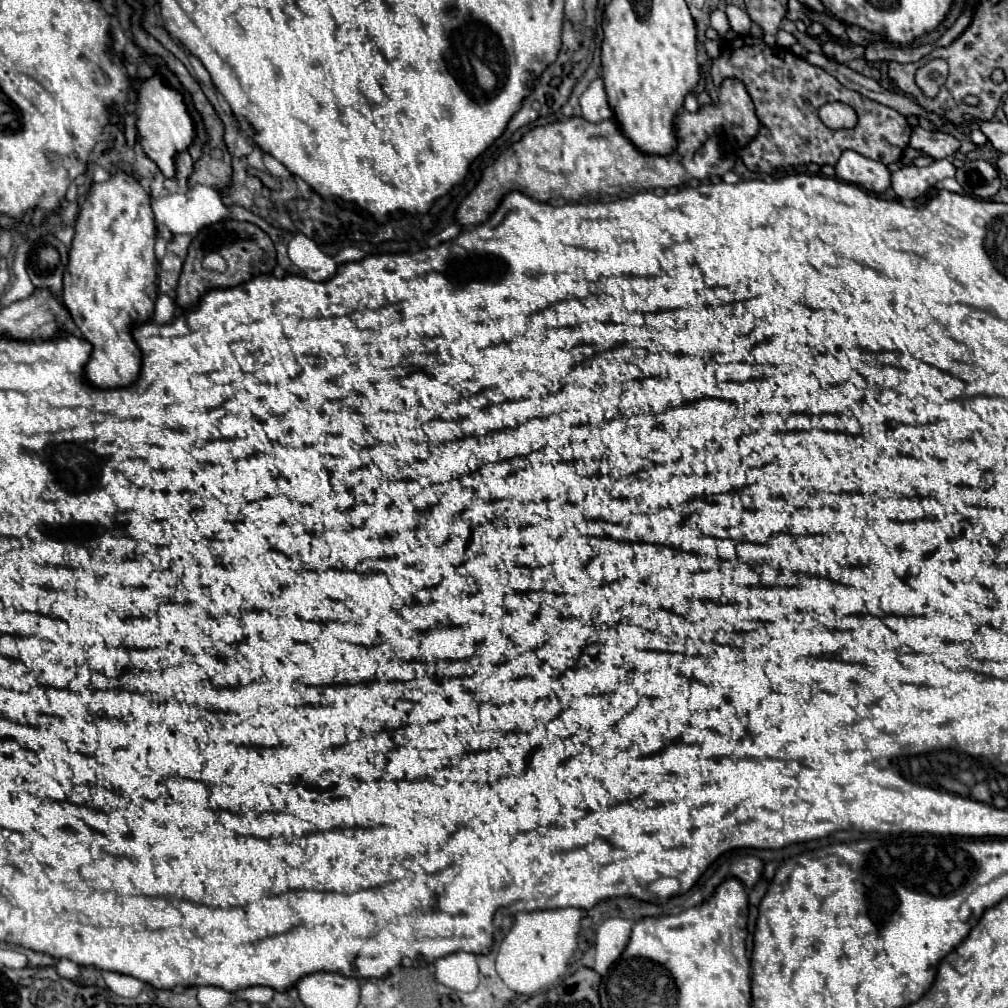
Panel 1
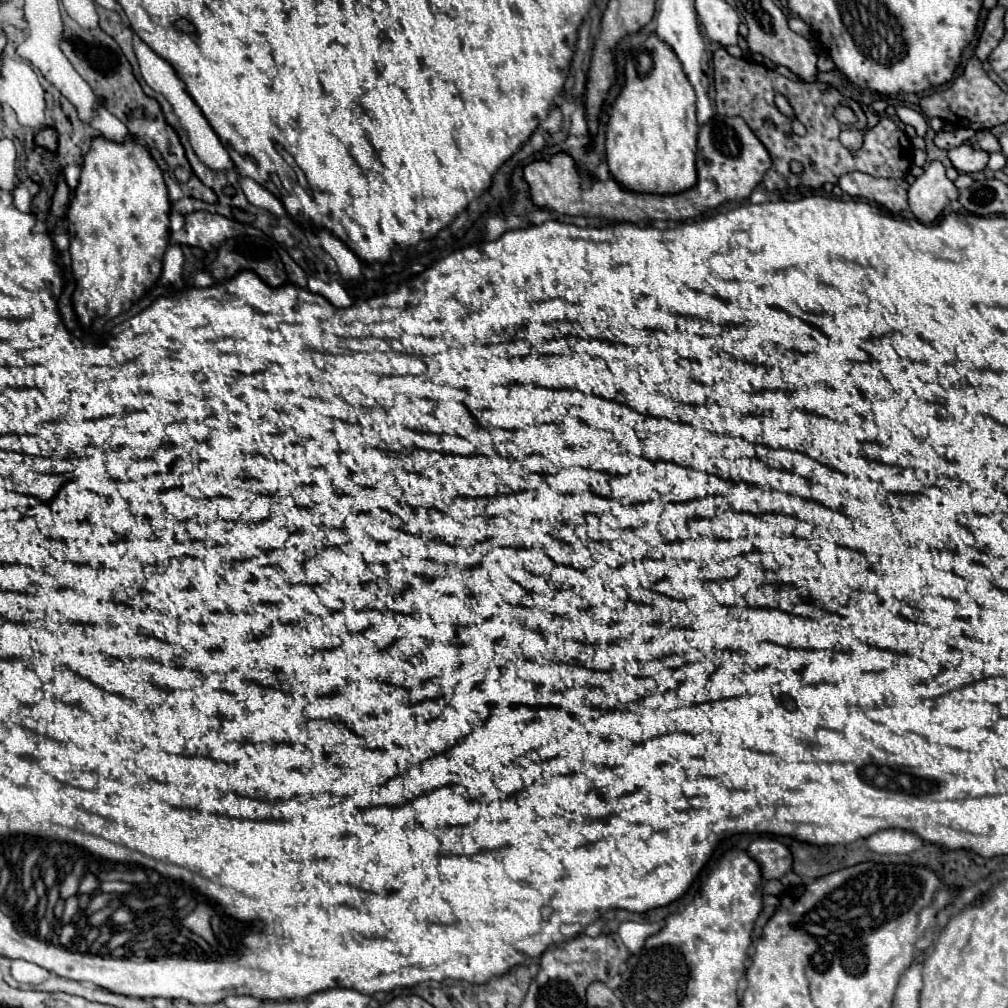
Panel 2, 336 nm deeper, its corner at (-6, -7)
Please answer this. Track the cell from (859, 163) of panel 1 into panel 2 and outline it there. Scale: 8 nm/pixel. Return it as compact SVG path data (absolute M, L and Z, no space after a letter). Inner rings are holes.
M861 171L847 173L839 179L839 187L851 197L863 197L877 201L891 213L901 213L907 209L907 181L905 179L881 179Z

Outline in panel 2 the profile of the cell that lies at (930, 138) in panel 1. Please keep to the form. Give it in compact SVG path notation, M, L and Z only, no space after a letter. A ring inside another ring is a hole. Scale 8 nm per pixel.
M959 145L955 149L949 149L949 159L953 167L961 173L975 173L985 169L987 157L989 155L985 151L977 151L971 145Z

